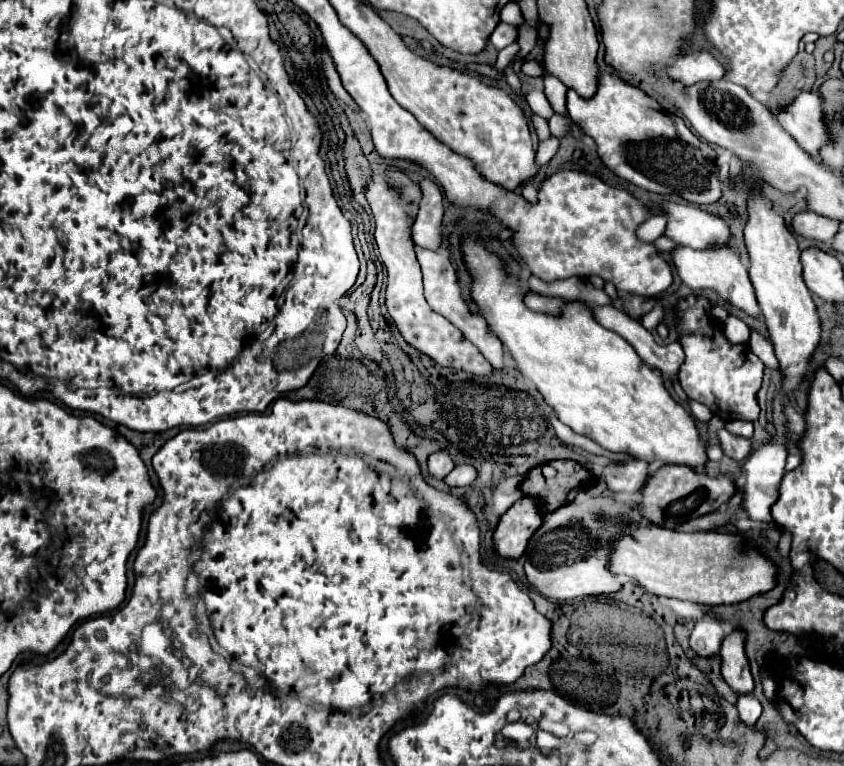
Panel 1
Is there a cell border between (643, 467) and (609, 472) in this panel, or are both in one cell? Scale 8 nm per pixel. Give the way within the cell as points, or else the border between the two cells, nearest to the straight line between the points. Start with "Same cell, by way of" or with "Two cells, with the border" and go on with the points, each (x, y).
Same cell, by way of (626, 472)

